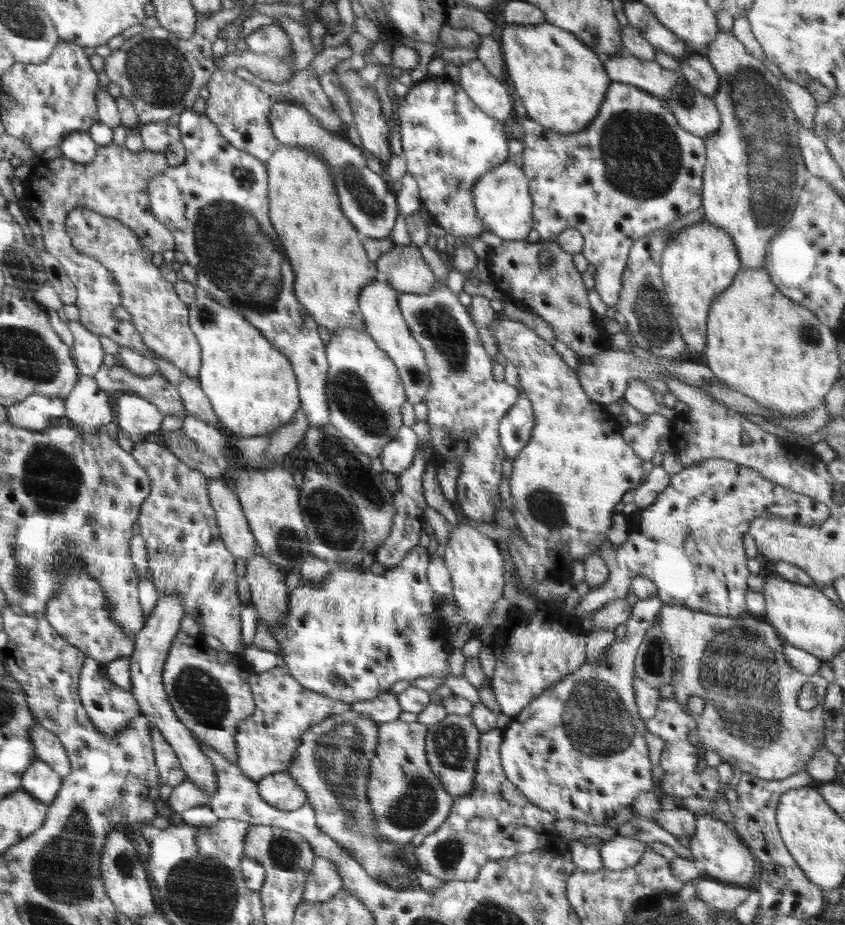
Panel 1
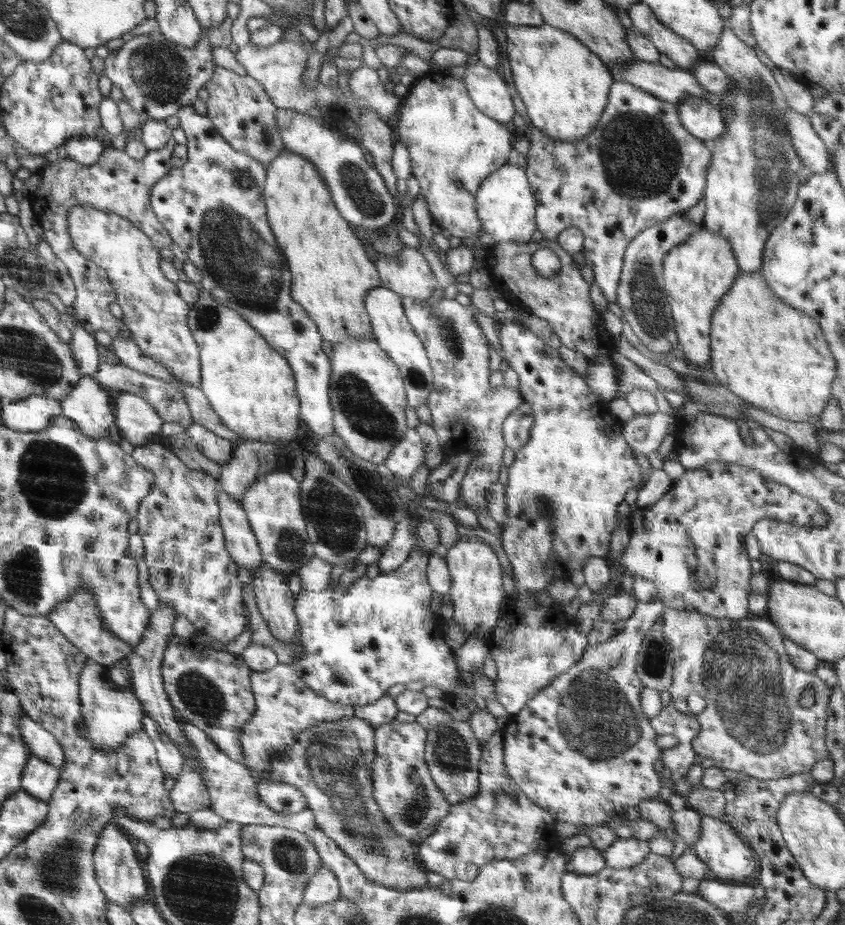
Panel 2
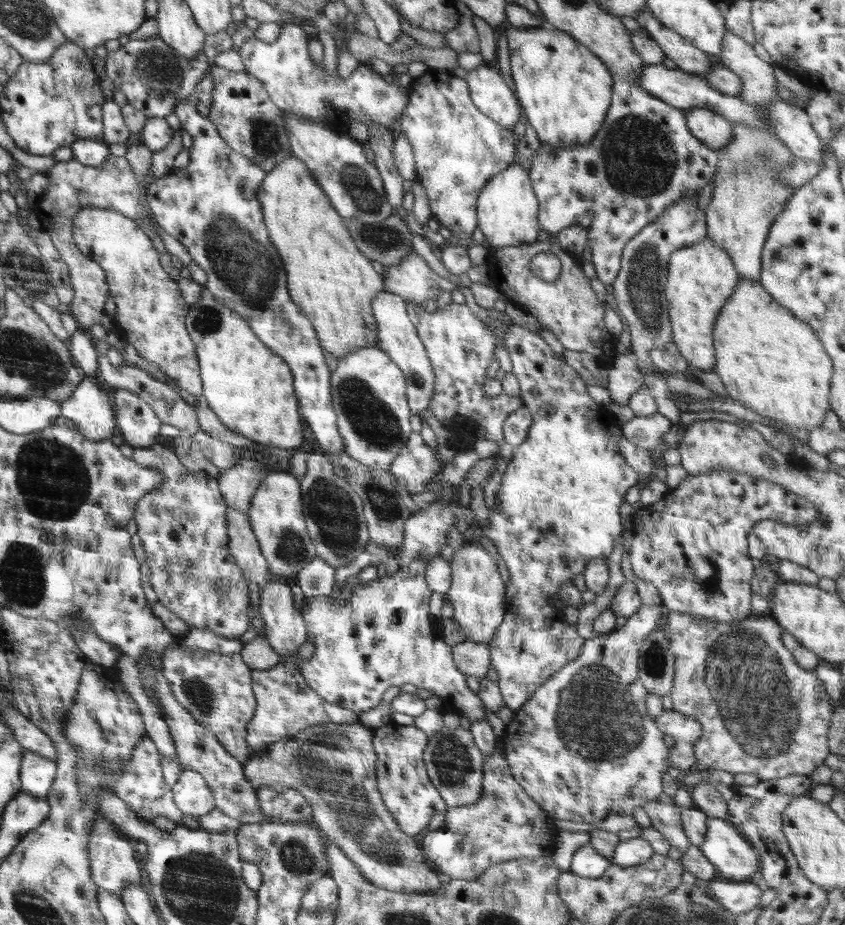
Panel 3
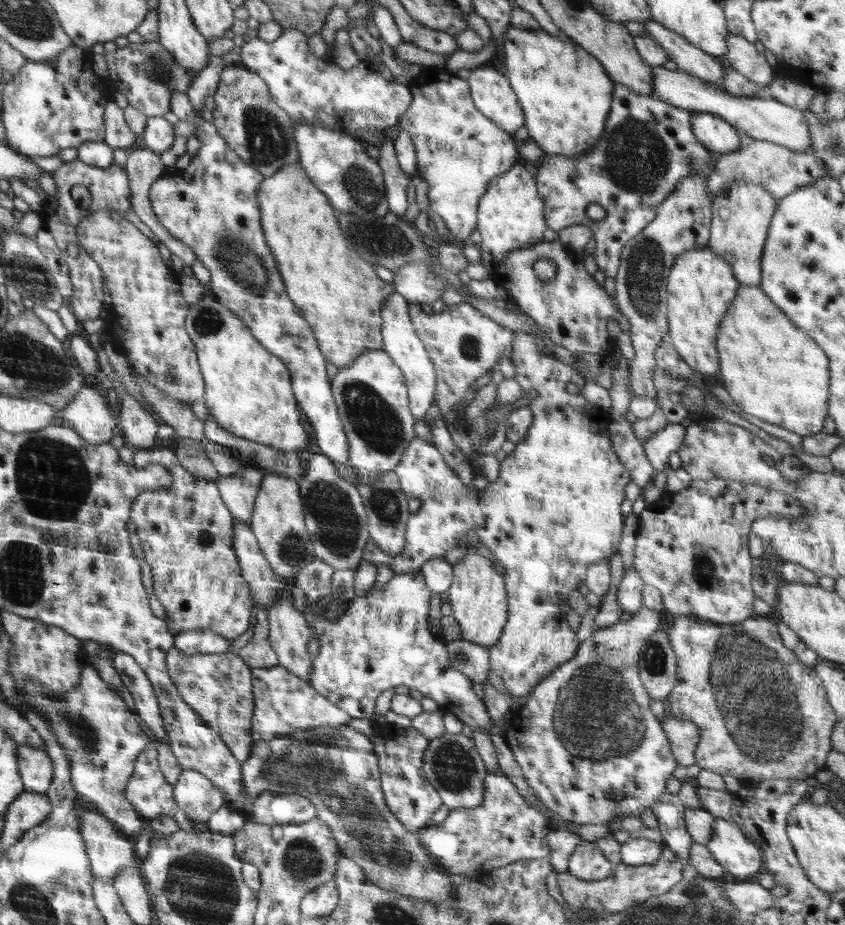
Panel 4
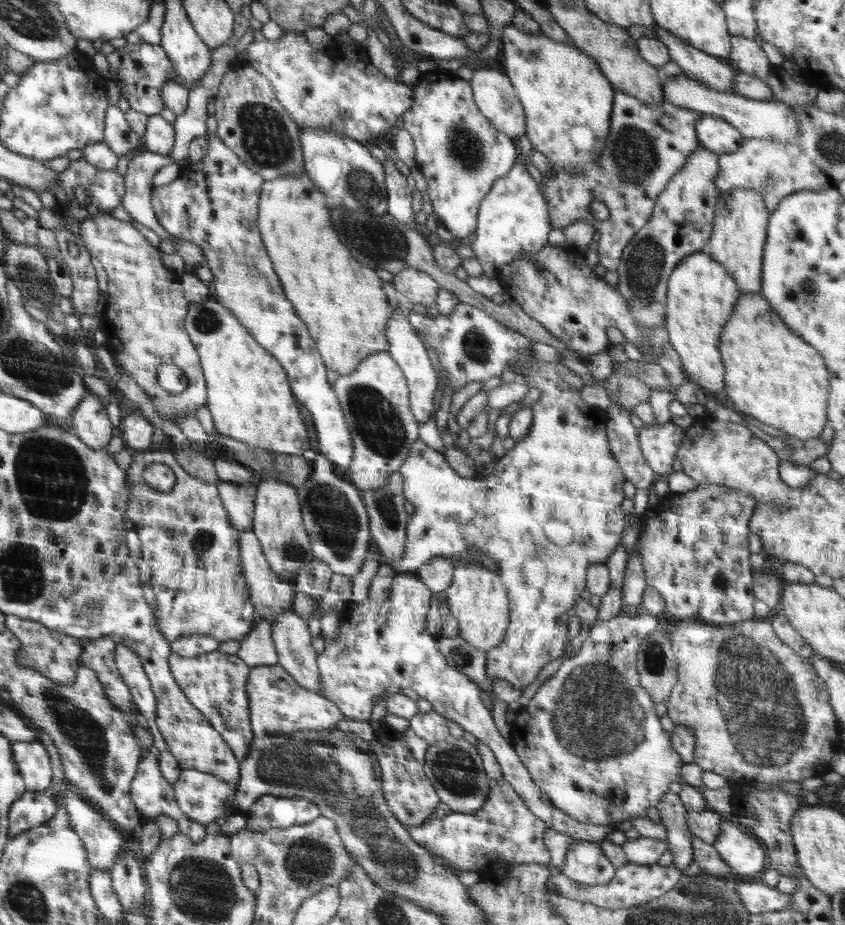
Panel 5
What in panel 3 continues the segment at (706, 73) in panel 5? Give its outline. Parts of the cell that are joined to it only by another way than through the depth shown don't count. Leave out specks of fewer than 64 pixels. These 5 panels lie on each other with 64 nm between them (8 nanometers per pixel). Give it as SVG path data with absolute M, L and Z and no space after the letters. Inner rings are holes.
M647 7L641 10L635 19L639 30L654 40L663 54L676 63L678 69L698 76L704 76L708 69L712 69L713 64L706 52L696 48L687 38L671 28L664 27Z

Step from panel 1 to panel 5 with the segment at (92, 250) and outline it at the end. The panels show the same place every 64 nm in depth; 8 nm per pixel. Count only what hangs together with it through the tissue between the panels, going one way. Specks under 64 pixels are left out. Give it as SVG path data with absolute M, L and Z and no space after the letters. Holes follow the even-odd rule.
M99 213L80 222L80 237L92 258L96 258L104 267L108 278L110 296L101 311L102 329L106 335L107 348L117 363L148 394L156 411L165 421L175 424L179 416L196 415L197 409L207 402L207 385L194 343L190 340L185 328L189 302L184 298L182 285L176 284L176 274L162 263L162 252L150 245L150 242L132 225L130 221L122 221L109 213ZM164 364L178 366L185 376L187 388L179 394L171 394L158 383L158 370Z

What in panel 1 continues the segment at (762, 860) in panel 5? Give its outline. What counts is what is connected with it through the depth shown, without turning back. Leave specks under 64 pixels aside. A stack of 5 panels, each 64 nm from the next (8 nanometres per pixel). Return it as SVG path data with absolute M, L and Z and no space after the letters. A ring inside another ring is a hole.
M696 815L695 834L690 838L692 856L706 877L724 883L753 887L759 873L758 863L730 824L715 816Z

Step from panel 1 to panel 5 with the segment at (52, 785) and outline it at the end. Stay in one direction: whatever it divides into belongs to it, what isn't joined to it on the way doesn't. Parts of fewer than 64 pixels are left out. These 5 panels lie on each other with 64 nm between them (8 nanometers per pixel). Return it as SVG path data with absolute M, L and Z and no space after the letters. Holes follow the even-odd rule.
M40 741L13 742L14 760L20 767L27 791L47 791L53 780L49 751Z

